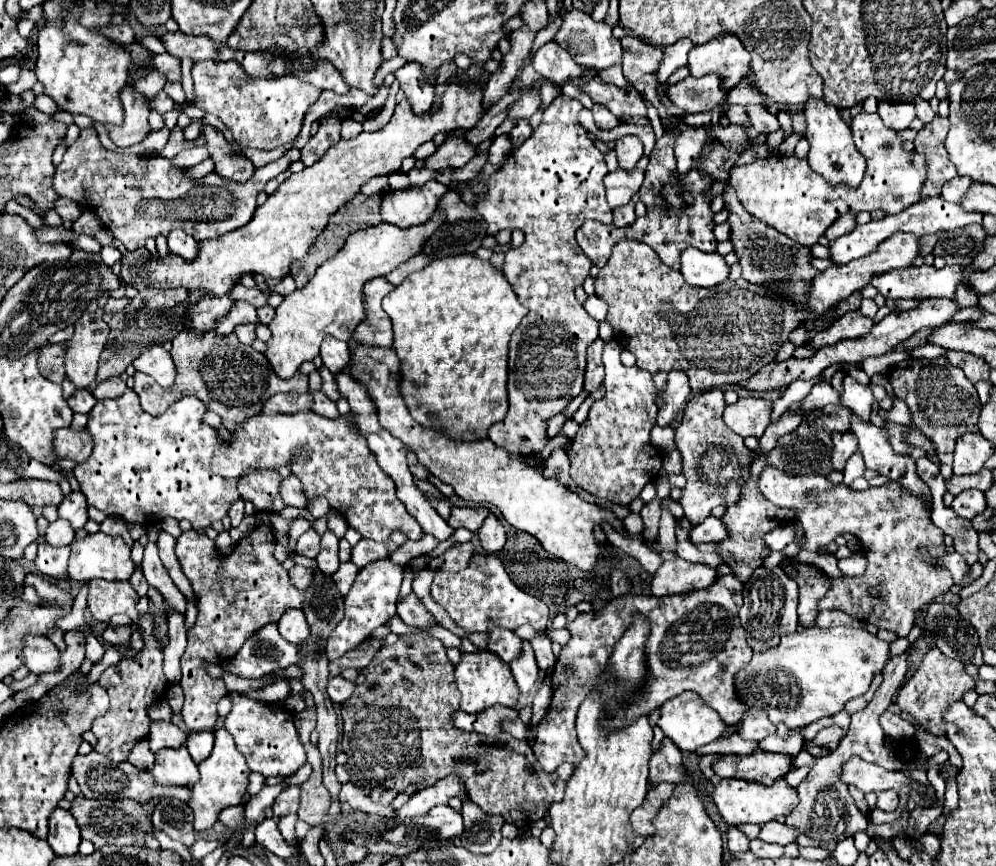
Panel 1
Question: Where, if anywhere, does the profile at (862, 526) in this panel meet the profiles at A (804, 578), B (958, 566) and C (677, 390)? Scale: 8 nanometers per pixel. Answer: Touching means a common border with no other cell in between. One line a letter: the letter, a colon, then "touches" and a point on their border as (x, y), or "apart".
A: touches (824, 595)
B: touches (946, 568)
C: apart

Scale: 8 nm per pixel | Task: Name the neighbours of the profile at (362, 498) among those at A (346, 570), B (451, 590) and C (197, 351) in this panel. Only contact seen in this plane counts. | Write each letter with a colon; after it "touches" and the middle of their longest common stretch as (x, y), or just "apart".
A: apart
B: apart
C: touches (246, 420)

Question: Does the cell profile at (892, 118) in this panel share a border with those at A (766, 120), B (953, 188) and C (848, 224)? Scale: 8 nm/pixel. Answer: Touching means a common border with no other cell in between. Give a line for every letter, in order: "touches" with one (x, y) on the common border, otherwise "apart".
A: apart
B: apart
C: apart

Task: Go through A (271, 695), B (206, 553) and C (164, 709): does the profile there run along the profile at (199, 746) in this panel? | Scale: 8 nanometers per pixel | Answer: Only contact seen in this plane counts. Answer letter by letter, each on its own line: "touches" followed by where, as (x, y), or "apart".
A: apart
B: touches (201, 730)
C: apart

